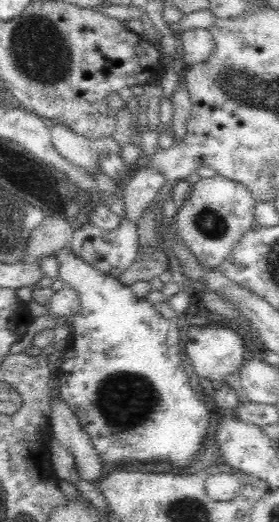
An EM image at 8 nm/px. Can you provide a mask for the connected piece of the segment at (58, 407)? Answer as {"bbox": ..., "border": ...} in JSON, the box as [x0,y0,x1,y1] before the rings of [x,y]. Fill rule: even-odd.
{"bbox":[49,392,103,484],"border":[[[51,392],[49,393],[49,400],[51,400],[51,417],[50,427],[54,436],[67,448],[69,454],[75,458],[75,468],[77,468],[77,474],[79,478],[85,479],[85,481],[94,484],[102,479],[103,476],[103,462],[100,459],[99,453],[93,444],[91,444],[91,438],[87,435],[85,430],[81,429],[81,424],[77,419],[77,416],[73,413],[73,410],[64,402],[64,399],[60,397],[52,400]]]}

